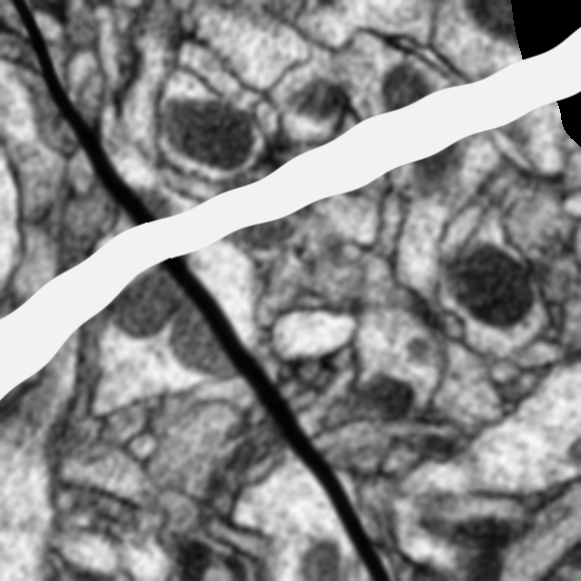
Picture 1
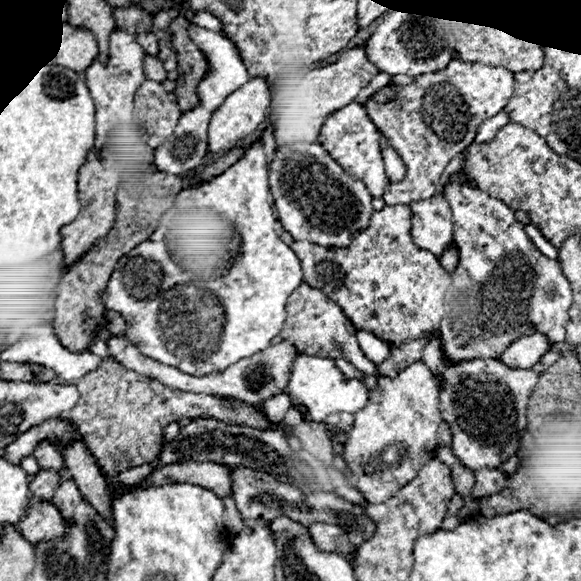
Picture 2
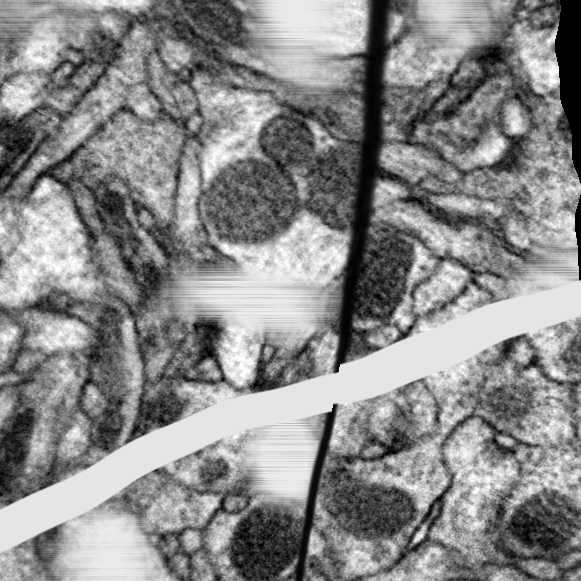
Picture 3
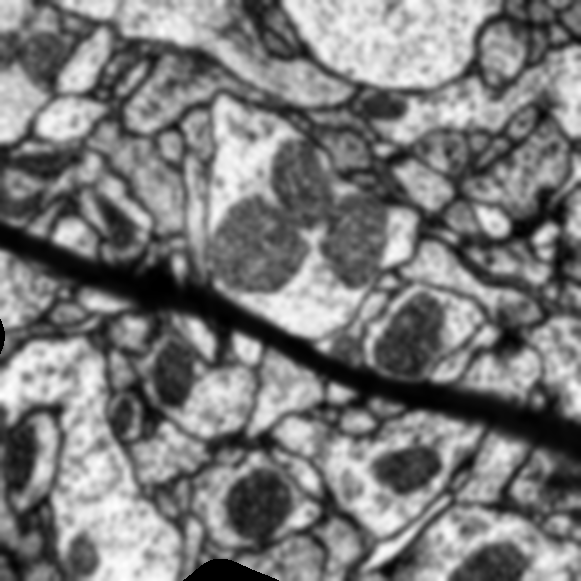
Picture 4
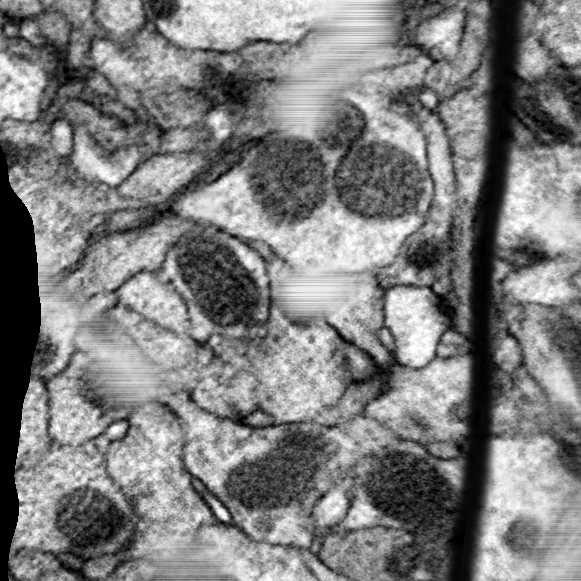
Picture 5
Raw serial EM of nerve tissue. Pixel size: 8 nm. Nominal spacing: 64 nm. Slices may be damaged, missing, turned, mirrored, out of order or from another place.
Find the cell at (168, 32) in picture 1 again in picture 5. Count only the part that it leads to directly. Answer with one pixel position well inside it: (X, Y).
(119, 256)

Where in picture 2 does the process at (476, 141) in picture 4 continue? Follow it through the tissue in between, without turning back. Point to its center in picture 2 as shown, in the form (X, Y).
(154, 67)

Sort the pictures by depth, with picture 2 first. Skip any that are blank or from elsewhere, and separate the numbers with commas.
2, 5, 3, 1, 4

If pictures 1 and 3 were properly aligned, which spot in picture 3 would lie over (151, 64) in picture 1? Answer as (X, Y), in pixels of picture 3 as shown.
(447, 238)

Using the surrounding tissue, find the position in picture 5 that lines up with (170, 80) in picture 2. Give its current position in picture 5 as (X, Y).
(132, 109)

